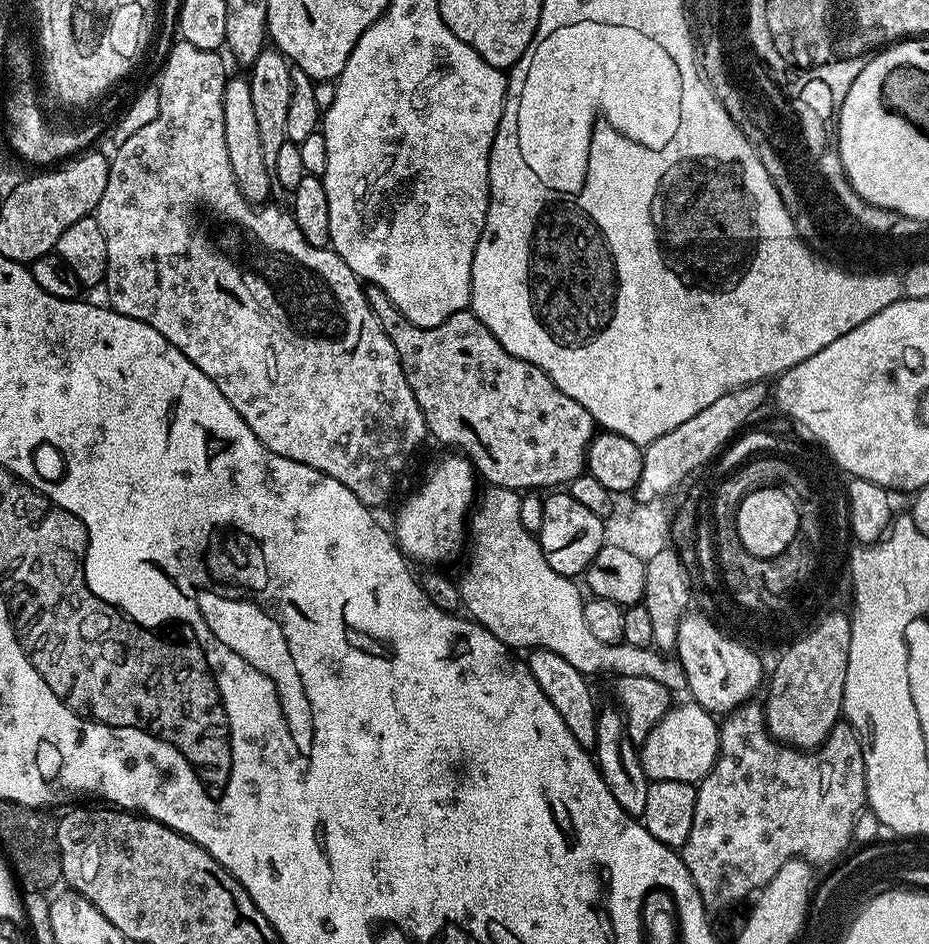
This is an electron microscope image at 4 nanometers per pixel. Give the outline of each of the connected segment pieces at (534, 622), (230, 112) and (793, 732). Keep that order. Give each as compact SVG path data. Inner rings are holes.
M489 487L487 491L485 496L483 493L475 501L470 513L470 547L466 552L468 565L465 566L464 573L458 576L463 611L483 628L493 632L498 639L513 650L519 650L519 648L554 650L554 654L566 658L566 662L570 662L574 670L584 673L589 678L595 677L595 672L612 672L611 674L616 676L654 678L654 682L662 682L662 686L666 686L672 693L683 693L688 686L686 674L679 660L671 655L655 647L630 646L623 642L607 644L598 642L598 638L594 638L582 614L586 596L581 585L573 577L558 574L558 570L550 567L550 562L546 562L540 549L539 539L533 533L531 536L527 526L520 521L521 493L511 488Z
M233 75L224 87L222 114L226 126L226 154L230 157L230 170L234 170L234 182L238 182L242 198L257 206L267 205L268 195L271 194L272 188L274 189L274 177L272 169L266 166L266 158L262 158L262 141L258 139L258 125L250 98L250 86L243 75Z
M842 610L829 611L808 629L801 640L794 641L781 654L776 669L773 672L771 669L766 684L768 697L762 700L769 734L789 748L801 750L819 748L832 727L841 723L846 666L849 665L851 617Z

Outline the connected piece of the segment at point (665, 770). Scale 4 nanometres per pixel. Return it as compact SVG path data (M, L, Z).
M673 703L668 713L658 722L658 726L654 726L654 730L650 730L646 742L639 745L640 761L649 781L665 780L666 782L686 782L687 784L699 785L700 781L706 778L706 774L710 774L710 770L718 758L720 753L720 725L717 717L700 704L687 703Z

